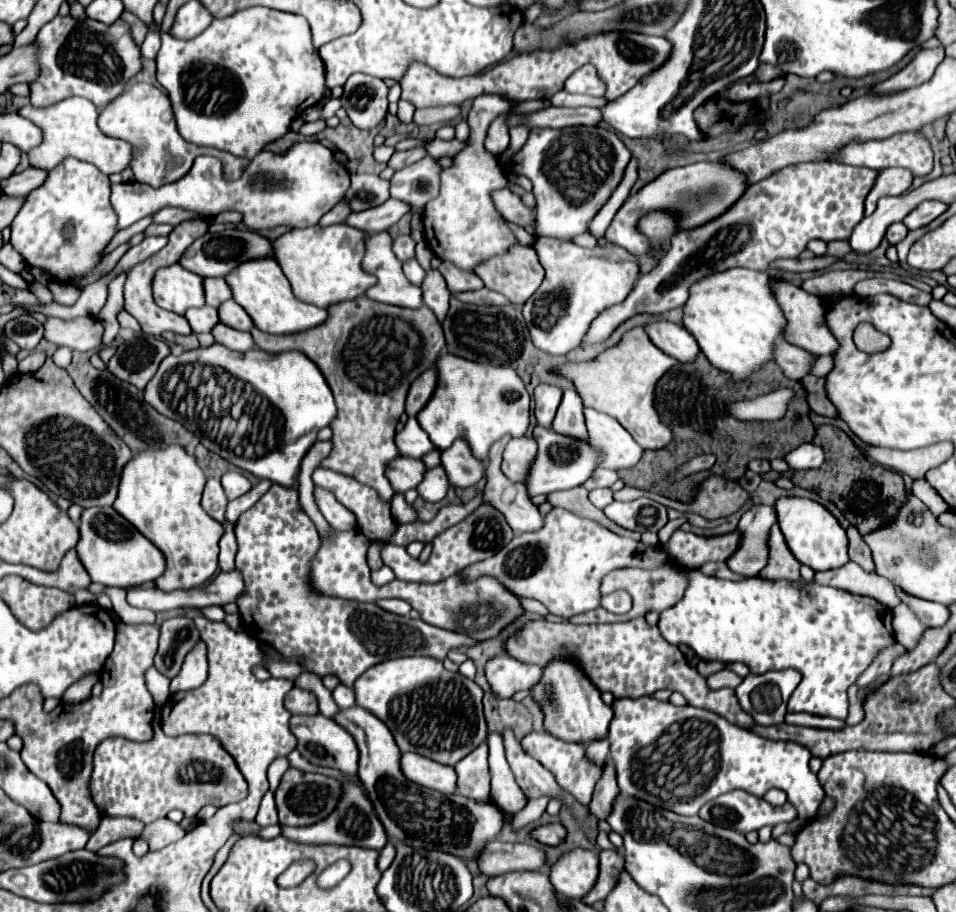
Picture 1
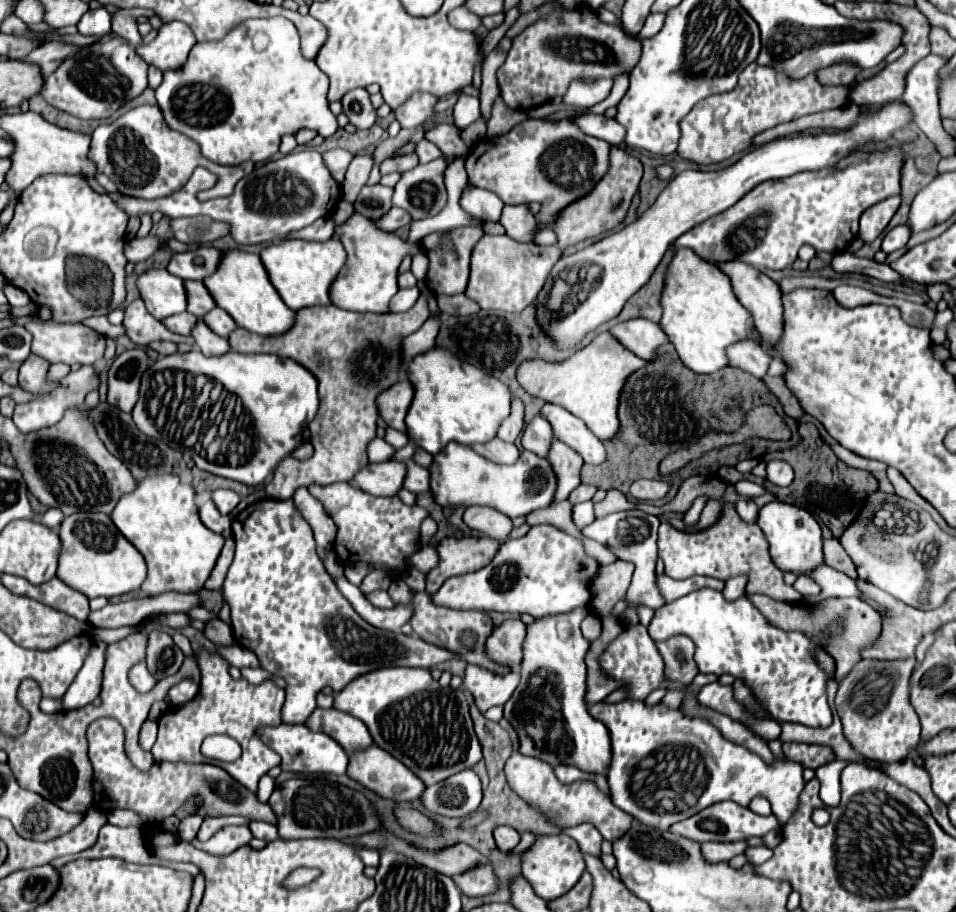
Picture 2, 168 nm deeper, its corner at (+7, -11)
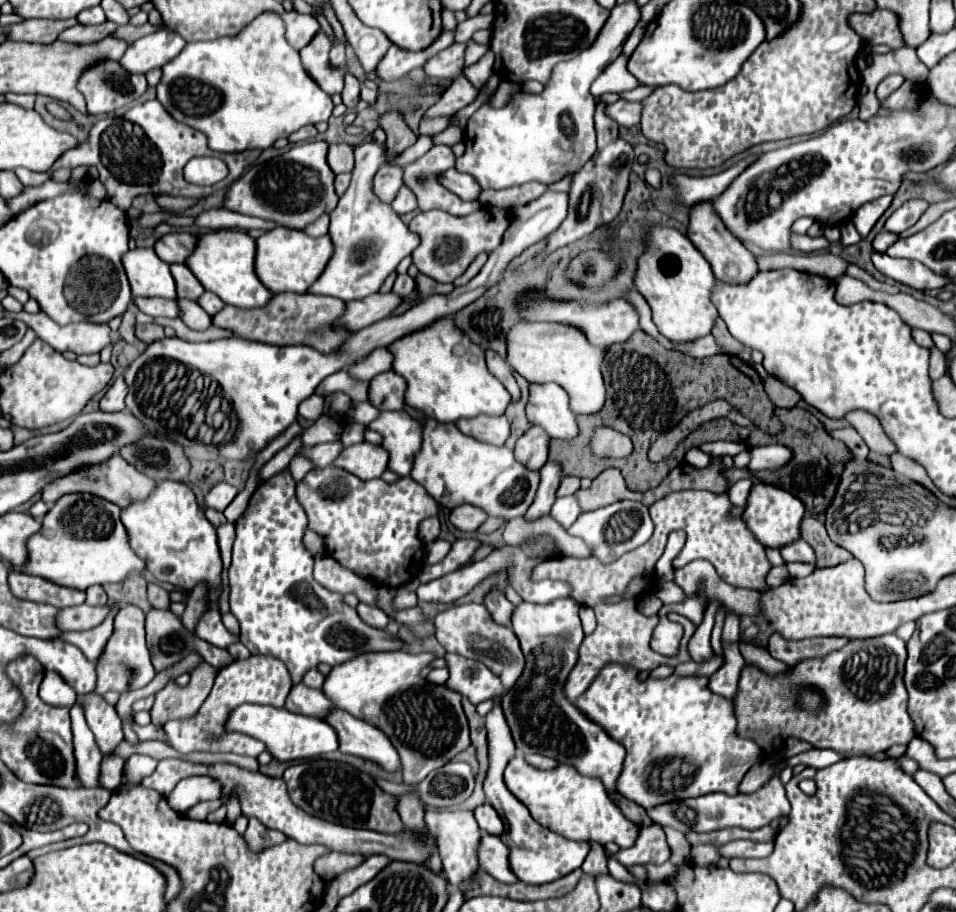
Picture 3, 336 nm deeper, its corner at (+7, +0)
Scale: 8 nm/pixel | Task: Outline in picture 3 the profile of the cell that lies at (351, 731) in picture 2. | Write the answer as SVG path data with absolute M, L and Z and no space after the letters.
M303 683L291 687L285 707L293 713L317 717L317 719L325 719L335 709L333 703L325 697L325 693L321 689L309 689Z

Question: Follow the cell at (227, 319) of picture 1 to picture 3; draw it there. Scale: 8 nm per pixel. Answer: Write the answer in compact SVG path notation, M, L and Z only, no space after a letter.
M205 291L197 303L199 303L211 317L213 317L215 313L219 313L219 311L225 307L225 303L223 303L217 295L213 295L213 293L209 293L209 291Z

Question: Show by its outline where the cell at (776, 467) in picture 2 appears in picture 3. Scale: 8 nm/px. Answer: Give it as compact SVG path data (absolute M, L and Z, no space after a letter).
M783 445L751 447L749 469L751 471L761 471L761 469L773 471L773 469L781 469L781 465L785 465L785 461L789 461L789 457L791 457L791 453Z

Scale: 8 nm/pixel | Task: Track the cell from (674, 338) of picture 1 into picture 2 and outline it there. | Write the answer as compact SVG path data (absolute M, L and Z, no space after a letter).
M631 318L619 322L609 332L615 340L619 340L619 344L623 344L627 350L643 360L651 360L655 356L655 350L667 342L661 326L647 318Z

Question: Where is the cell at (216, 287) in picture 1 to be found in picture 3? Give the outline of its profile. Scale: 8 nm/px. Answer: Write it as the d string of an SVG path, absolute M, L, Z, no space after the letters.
M177 263L177 265L171 265L171 271L173 271L175 283L177 283L177 297L197 301L205 289L199 283L199 279L191 273L191 269L187 265Z

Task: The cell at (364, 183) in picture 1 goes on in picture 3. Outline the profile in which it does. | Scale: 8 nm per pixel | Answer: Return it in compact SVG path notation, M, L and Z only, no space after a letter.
M383 165L377 175L373 177L373 193L383 201L383 203L391 203L399 191L399 187L403 185L403 169L401 167L389 167Z

